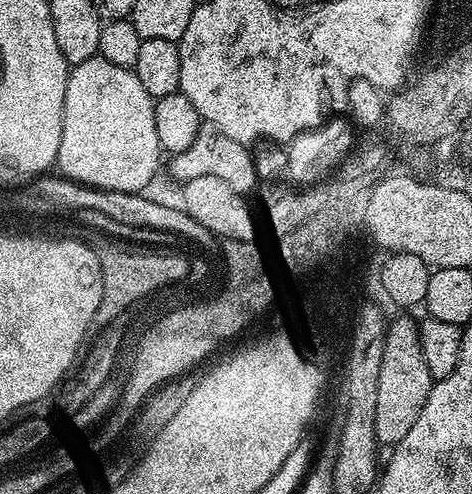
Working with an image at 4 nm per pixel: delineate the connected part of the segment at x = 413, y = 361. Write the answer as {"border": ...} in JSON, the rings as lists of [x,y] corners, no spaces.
{"border":[[[402,314],[399,320],[389,321],[384,342],[384,358],[380,358],[374,429],[378,443],[382,446],[399,444],[404,434],[412,430],[416,418],[420,418],[420,410],[424,410],[424,402],[428,402],[428,394],[432,387],[428,362],[424,362],[424,354],[420,350],[419,325],[413,324],[406,316],[409,315]]]}

